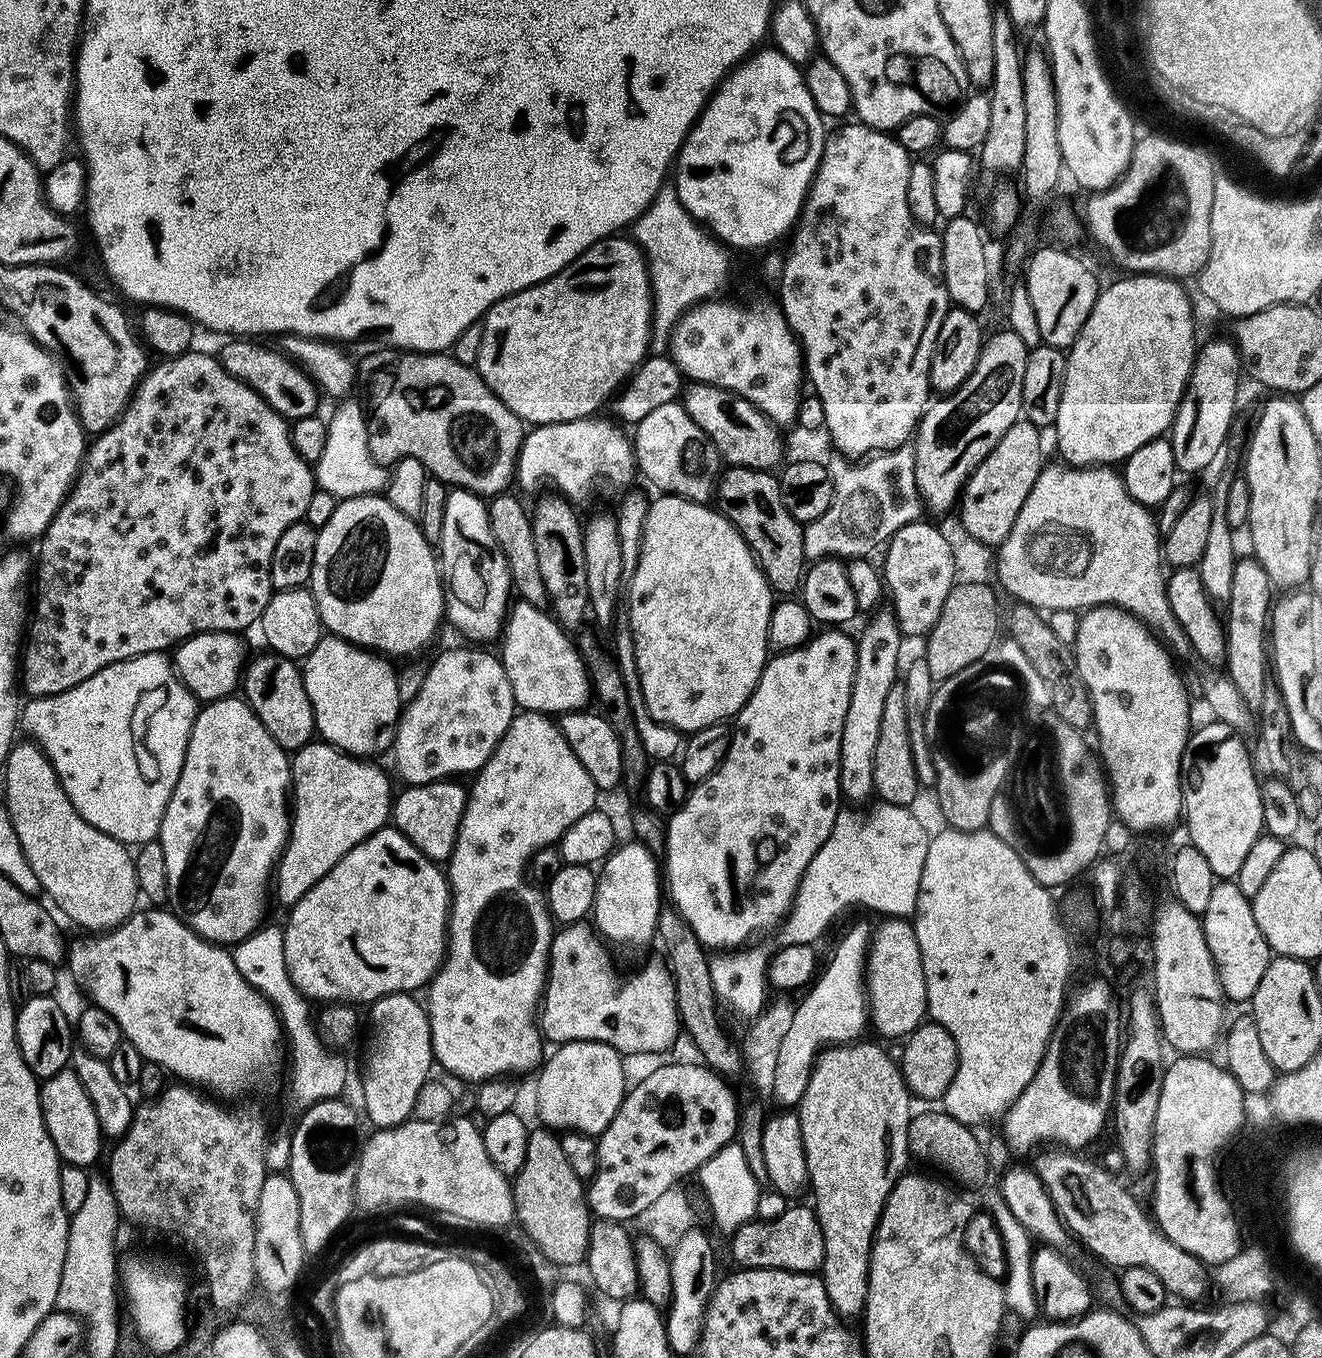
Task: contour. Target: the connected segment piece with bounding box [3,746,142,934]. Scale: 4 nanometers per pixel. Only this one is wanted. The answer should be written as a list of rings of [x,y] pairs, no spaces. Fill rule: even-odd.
[[[39,746],[20,747],[13,747],[8,755],[8,767],[3,773],[4,792],[8,795],[6,807],[14,822],[14,834],[18,834],[18,842],[22,842],[26,862],[30,862],[30,870],[34,870],[34,878],[38,878],[40,892],[48,895],[86,932],[102,934],[120,927],[136,915],[136,903],[142,900],[133,853],[114,838],[102,834],[102,830],[94,830],[94,826],[90,826],[90,822],[86,822],[86,818],[74,810],[74,802],[70,802],[54,766]]]

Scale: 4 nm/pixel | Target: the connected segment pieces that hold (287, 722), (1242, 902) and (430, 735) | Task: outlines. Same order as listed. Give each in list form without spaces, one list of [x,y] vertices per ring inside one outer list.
[[[267,655],[260,656],[257,660],[255,657],[245,667],[242,696],[254,710],[262,726],[270,730],[270,738],[274,738],[274,742],[278,742],[278,746],[282,746],[285,752],[295,754],[317,739],[314,706],[310,702],[310,694],[306,694],[301,665],[295,660],[287,660],[284,656]]]
[[[1220,882],[1215,885],[1210,900],[1203,905],[1202,923],[1206,942],[1210,946],[1210,954],[1216,963],[1220,985],[1224,987],[1225,997],[1236,1004],[1246,1005],[1252,1002],[1258,994],[1258,988],[1262,983],[1262,978],[1266,975],[1266,970],[1274,959],[1274,953],[1262,931],[1258,928],[1252,909],[1252,900],[1248,899],[1236,882]]]
[[[468,647],[472,648],[452,648],[449,652],[442,653],[436,661],[431,661],[428,664],[426,682],[422,682],[418,696],[400,713],[394,753],[396,752],[396,768],[405,780],[405,785],[435,784],[449,778],[479,774],[498,750],[506,730],[510,730],[510,726],[516,721],[518,709],[514,686],[510,686],[510,678],[506,678],[503,659],[499,655],[479,652],[479,647]]]

